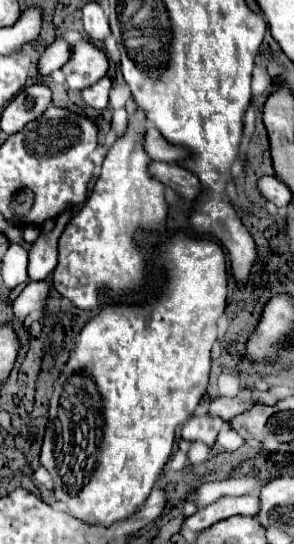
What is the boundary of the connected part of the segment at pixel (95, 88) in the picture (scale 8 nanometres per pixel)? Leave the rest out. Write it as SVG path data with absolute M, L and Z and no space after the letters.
M103 77L95 85L83 89L81 91L81 99L85 101L85 105L89 105L93 109L105 109L107 107L109 89L111 89L111 81L109 81L109 77Z

